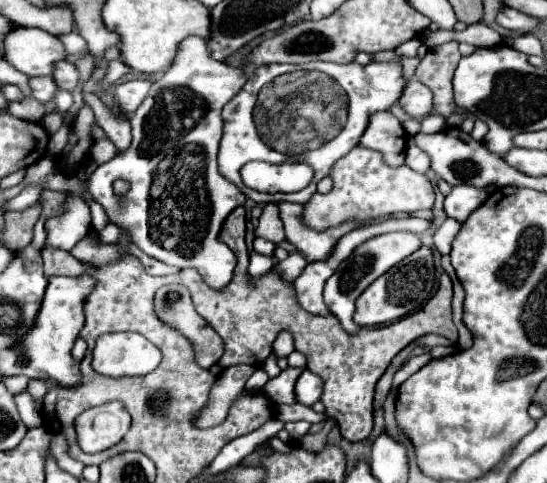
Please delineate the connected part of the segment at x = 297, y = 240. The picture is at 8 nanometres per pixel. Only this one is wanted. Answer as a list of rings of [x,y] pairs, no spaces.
[[[279,202],[277,208],[279,208],[281,220],[283,220],[287,242],[293,244],[305,256],[305,260],[309,264],[311,262],[323,262],[323,260],[327,260],[329,254],[331,254],[331,250],[339,242],[339,238],[343,234],[351,232],[353,228],[361,226],[361,222],[343,222],[341,226],[329,228],[325,232],[315,232],[315,230],[303,226],[301,218],[303,206],[301,204]]]

